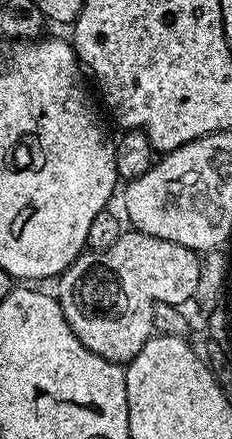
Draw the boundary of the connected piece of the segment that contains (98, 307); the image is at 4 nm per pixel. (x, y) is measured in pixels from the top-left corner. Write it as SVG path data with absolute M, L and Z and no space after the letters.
M127 230L109 250L84 250L58 277L57 299L73 334L86 348L126 366L156 331L154 304L188 303L197 290L201 270L200 253L177 246L177 242L165 242L165 238L153 238L153 234Z

